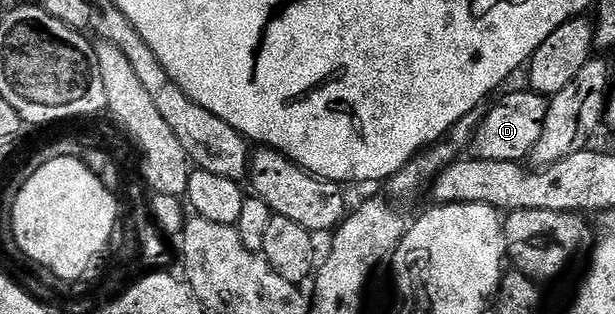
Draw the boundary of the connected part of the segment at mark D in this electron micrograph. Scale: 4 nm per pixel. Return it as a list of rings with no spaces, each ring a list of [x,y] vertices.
[[[530,88],[522,89],[505,95],[487,115],[480,117],[479,127],[471,138],[470,157],[518,163],[530,159],[537,140],[541,140],[541,128],[545,128],[548,99]]]

